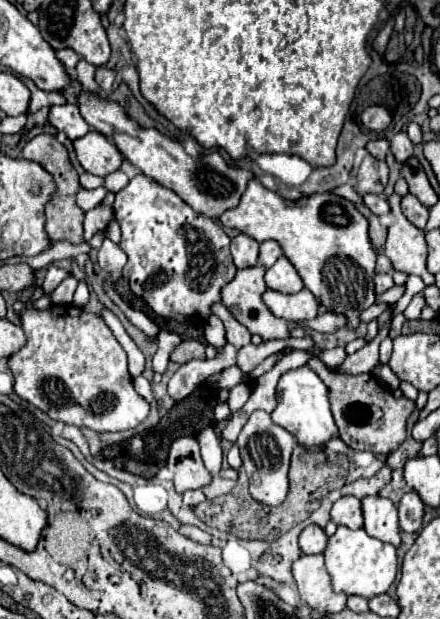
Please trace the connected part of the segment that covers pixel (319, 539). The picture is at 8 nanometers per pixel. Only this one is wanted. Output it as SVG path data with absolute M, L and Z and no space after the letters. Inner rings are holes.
M308 525L302 533L300 533L300 549L306 555L314 555L314 553L322 553L326 549L326 533L322 527L318 525Z

